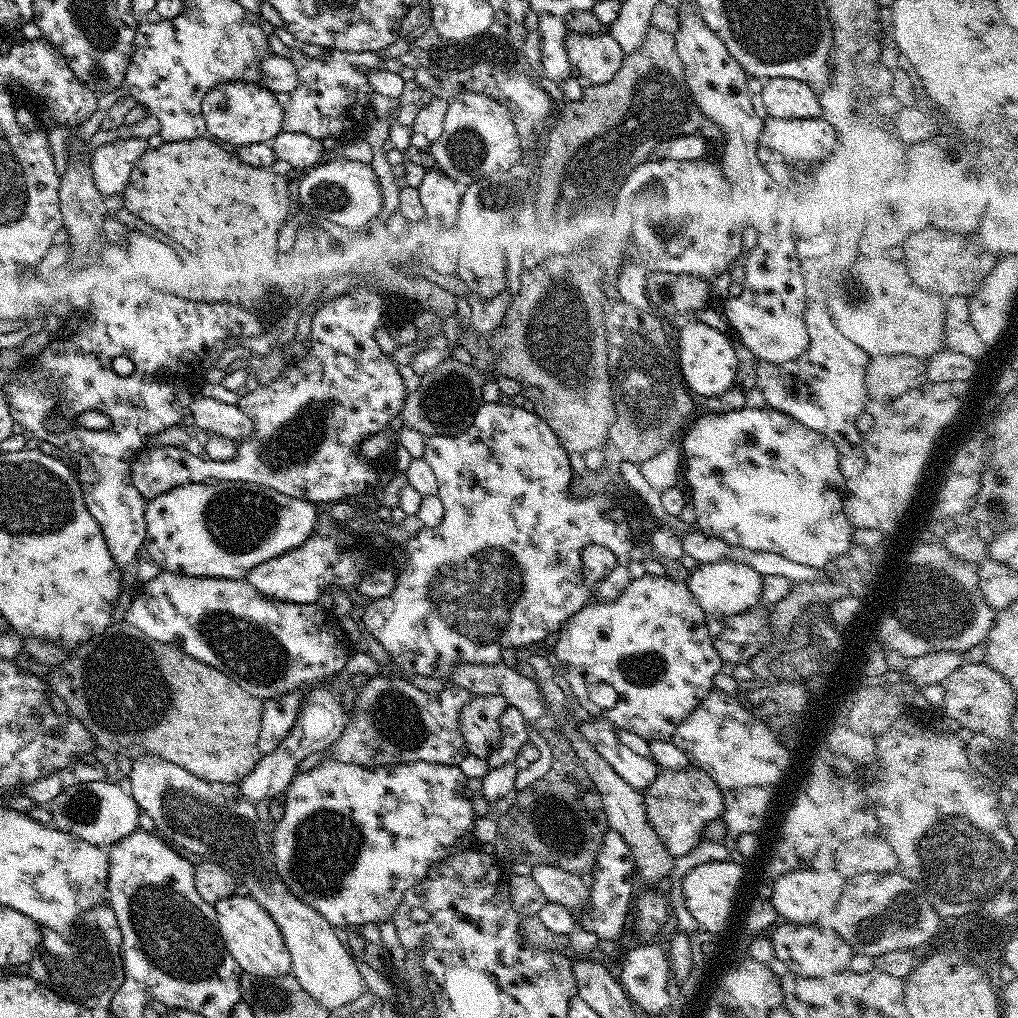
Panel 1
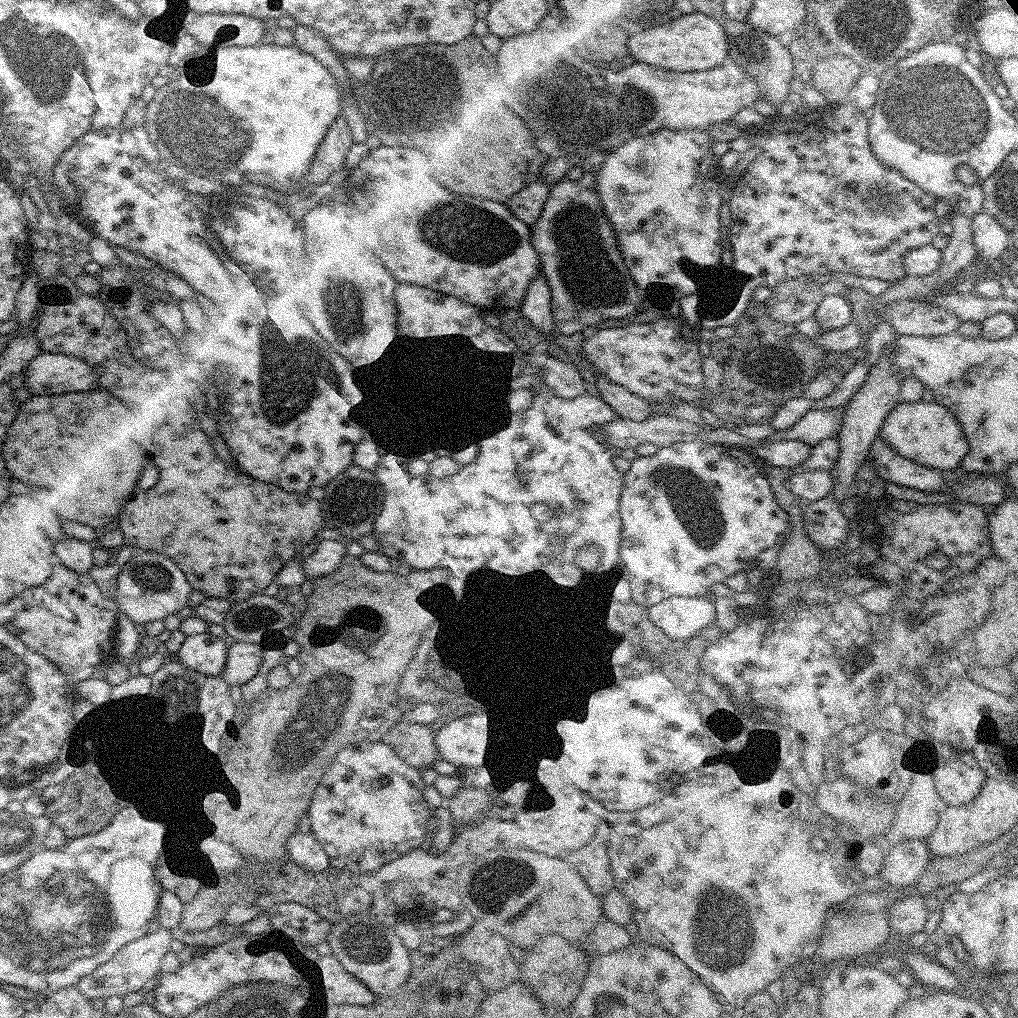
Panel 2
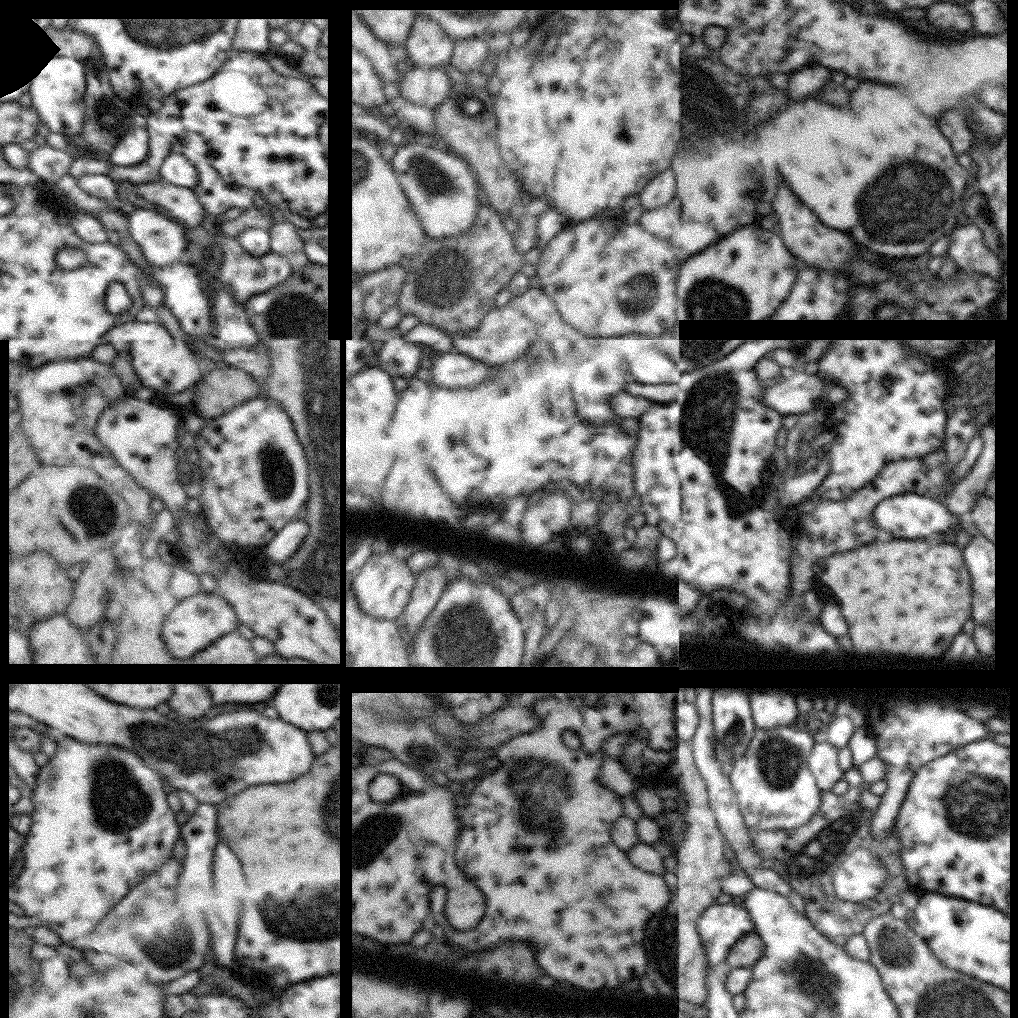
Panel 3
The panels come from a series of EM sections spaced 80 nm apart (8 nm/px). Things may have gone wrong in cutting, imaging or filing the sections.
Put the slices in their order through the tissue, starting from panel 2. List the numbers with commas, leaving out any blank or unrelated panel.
2, 3, 1

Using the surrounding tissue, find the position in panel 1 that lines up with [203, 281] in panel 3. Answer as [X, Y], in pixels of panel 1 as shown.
[624, 916]

